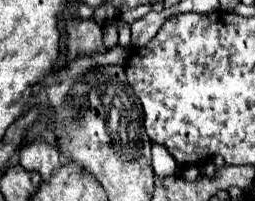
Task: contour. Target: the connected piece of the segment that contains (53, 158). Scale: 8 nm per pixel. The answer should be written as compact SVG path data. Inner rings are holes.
M37 140L21 150L21 166L29 172L39 172L43 180L49 180L57 168L61 168L59 152L55 146Z

